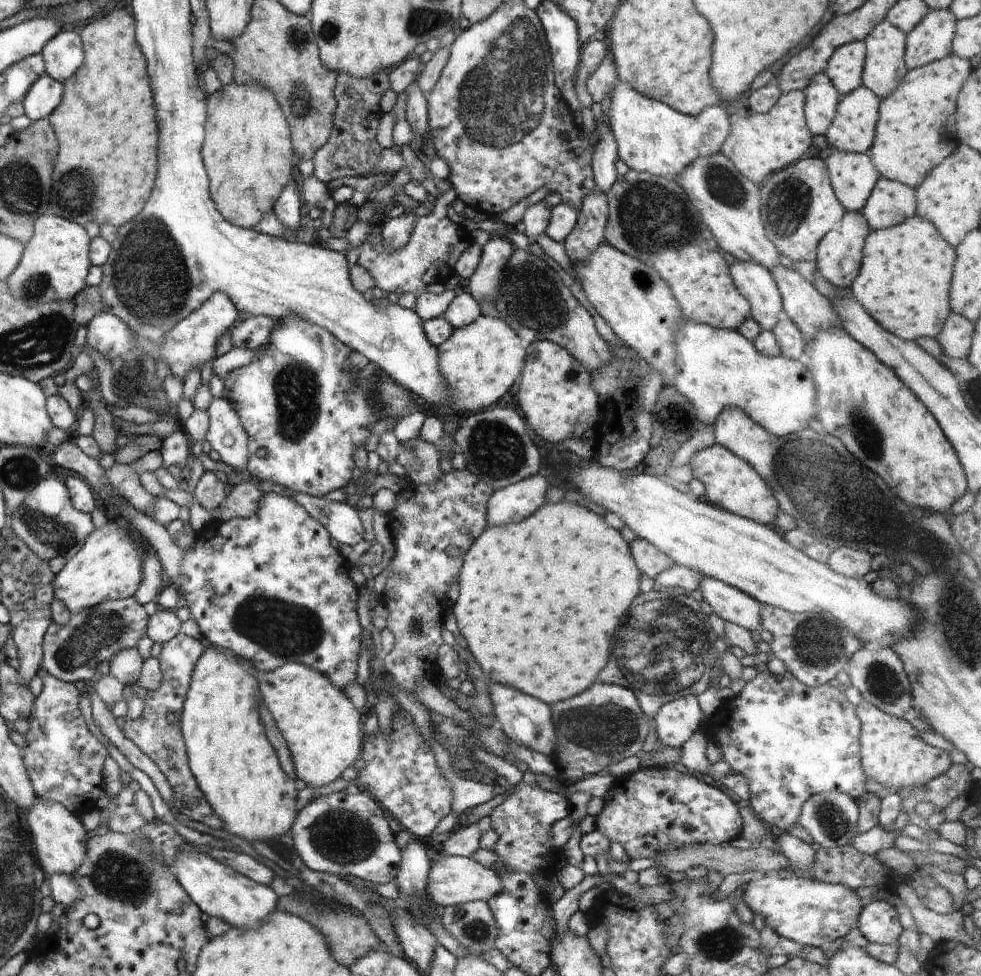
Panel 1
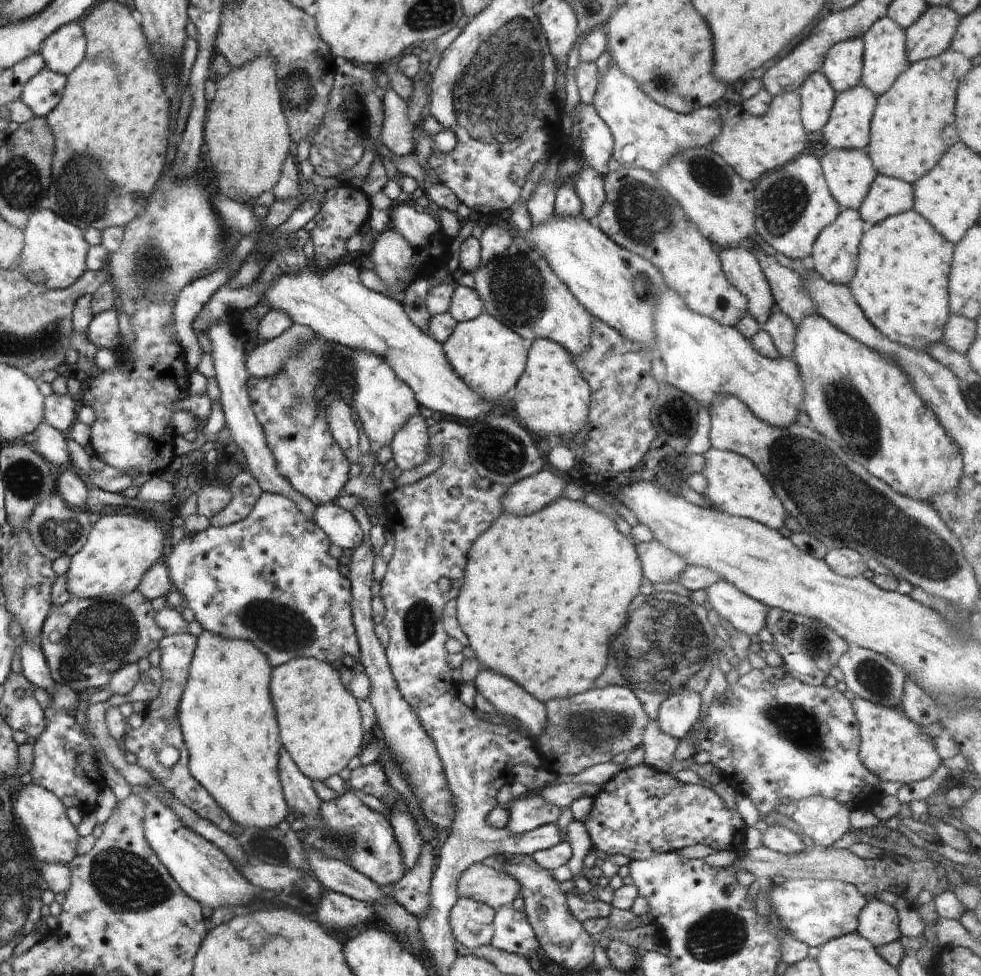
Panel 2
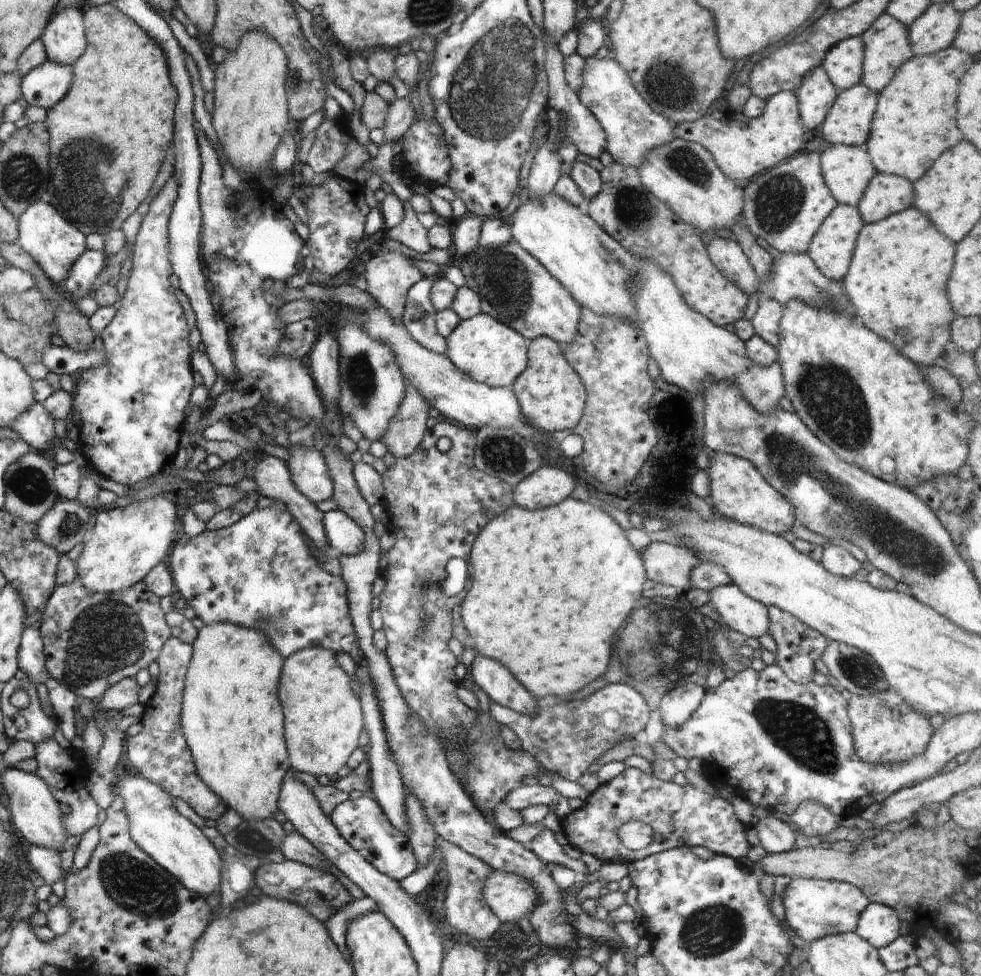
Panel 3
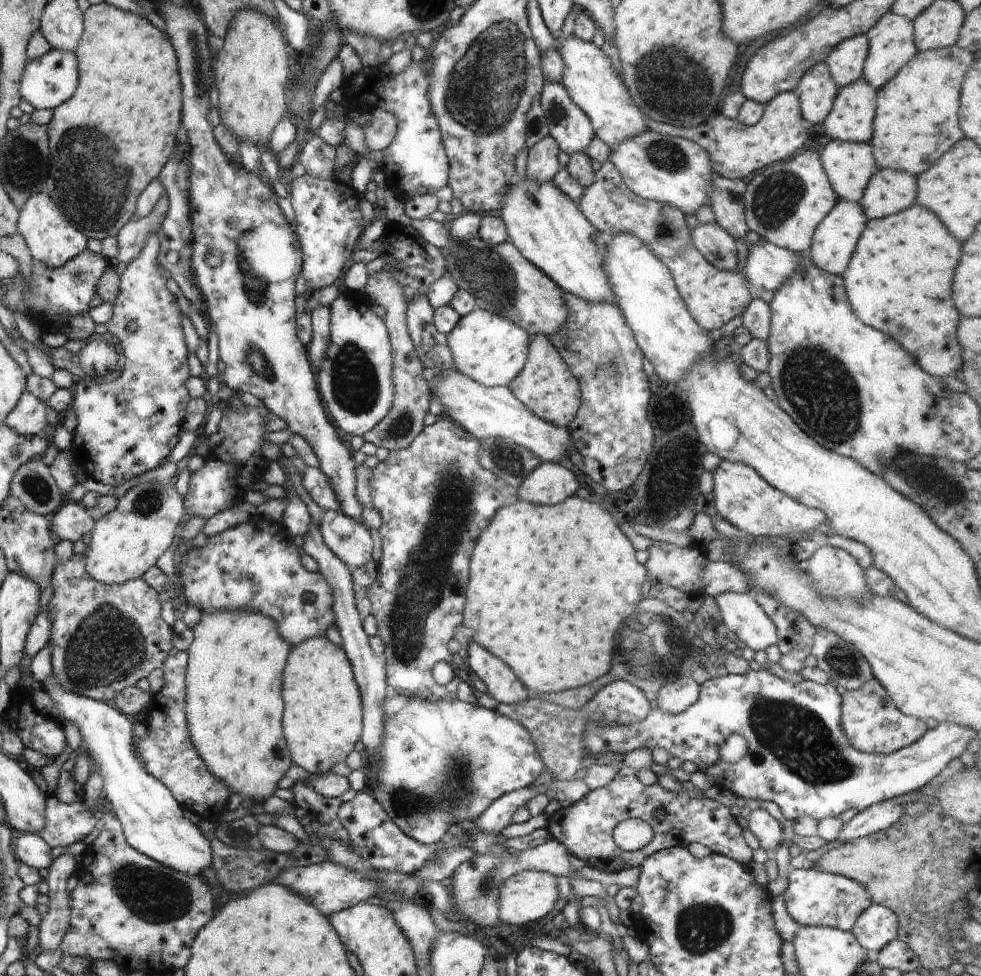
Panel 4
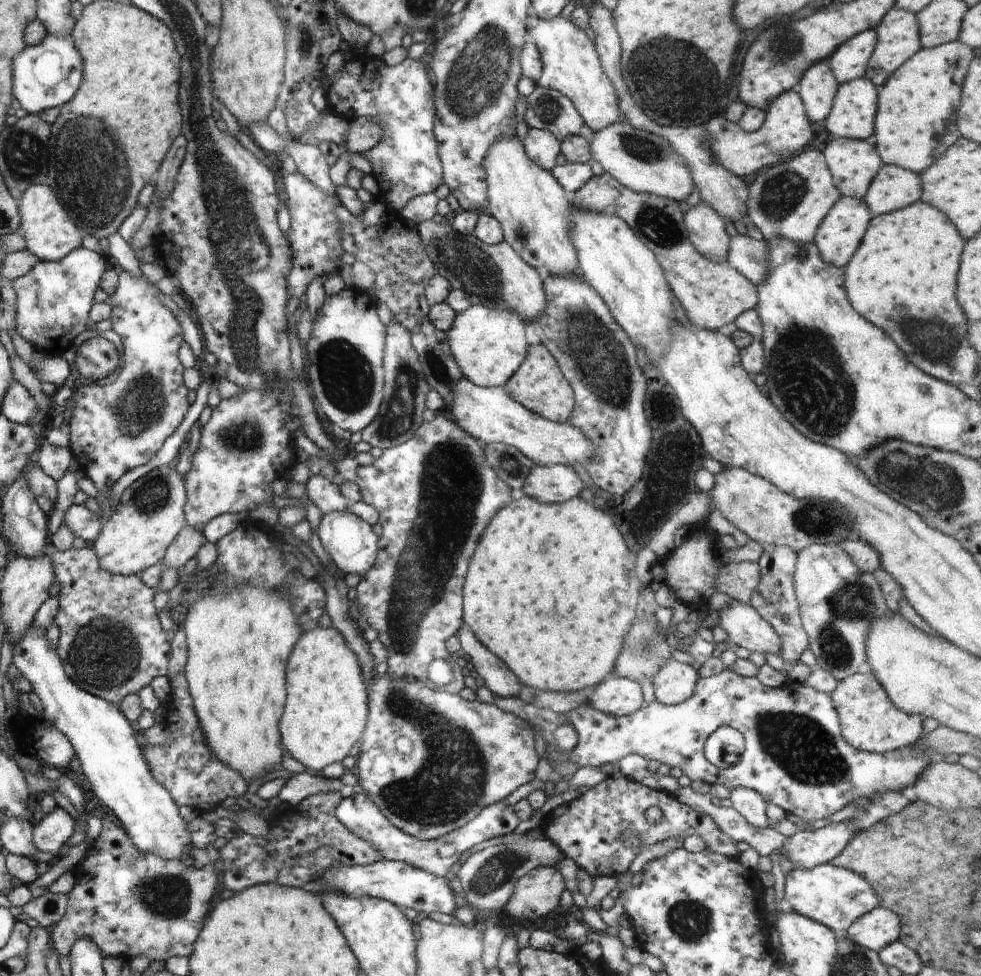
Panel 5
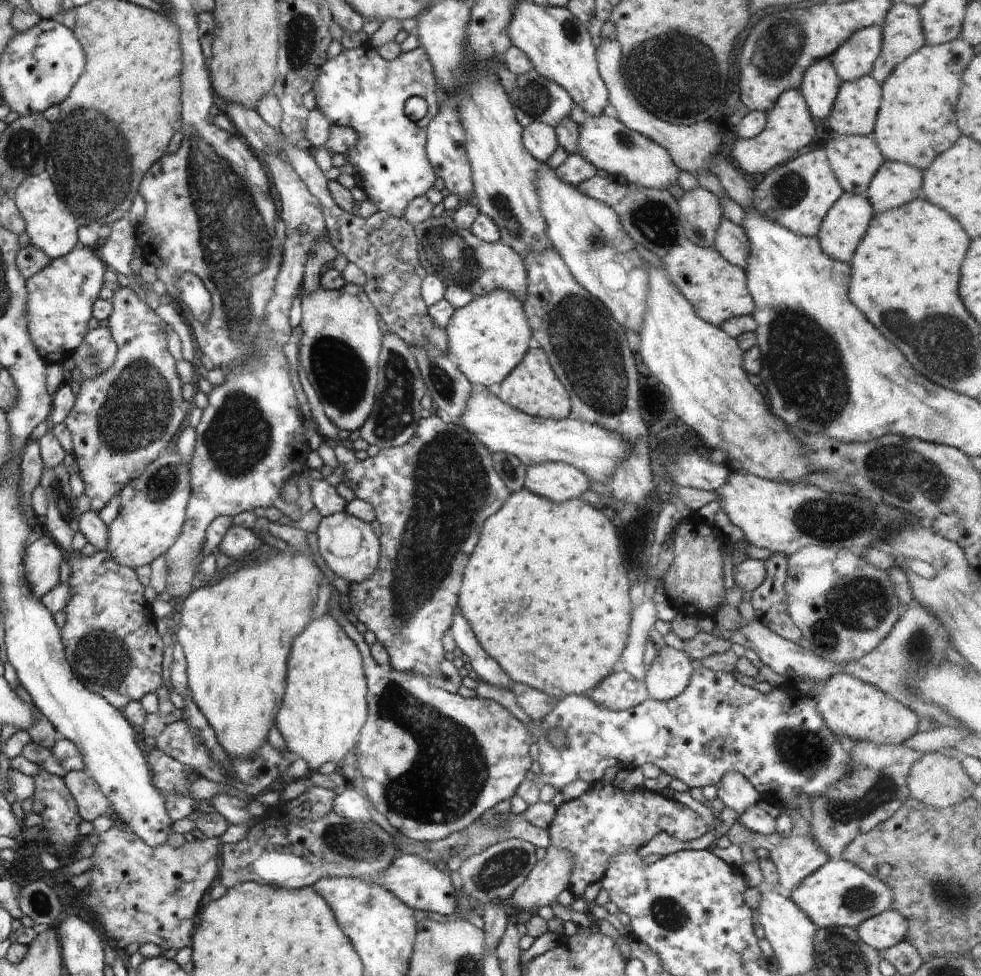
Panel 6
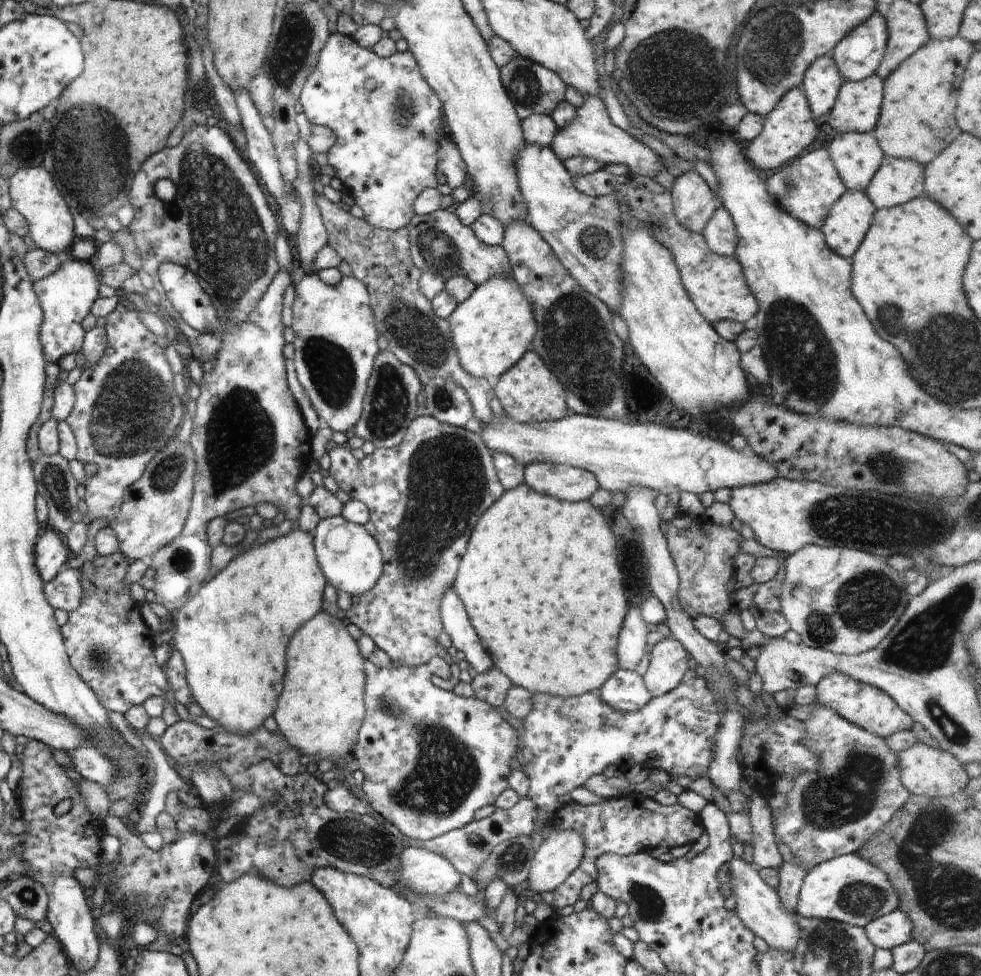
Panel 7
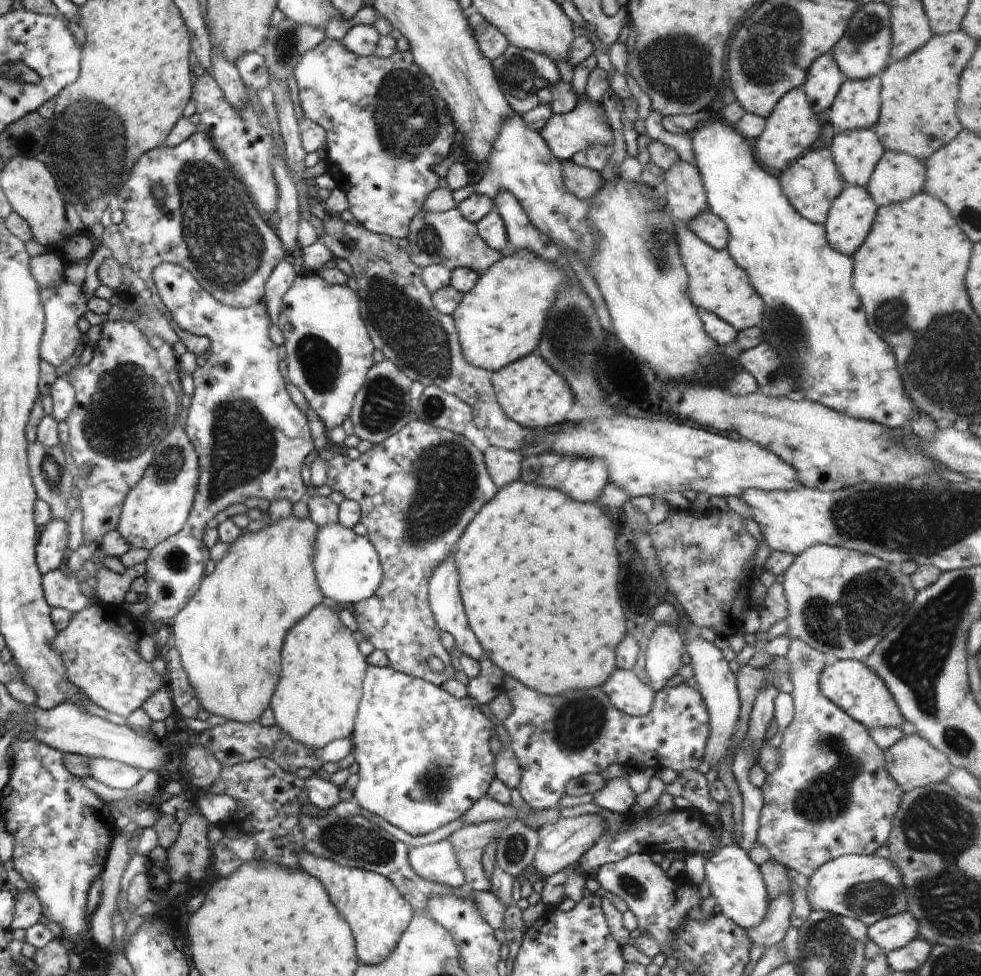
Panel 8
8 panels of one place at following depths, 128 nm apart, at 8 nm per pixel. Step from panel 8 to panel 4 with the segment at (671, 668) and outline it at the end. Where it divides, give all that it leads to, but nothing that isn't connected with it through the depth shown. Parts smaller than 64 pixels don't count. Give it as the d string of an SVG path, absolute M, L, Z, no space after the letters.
M680 676L660 688L655 706L667 714L680 714L699 700L699 693L699 685L694 678Z

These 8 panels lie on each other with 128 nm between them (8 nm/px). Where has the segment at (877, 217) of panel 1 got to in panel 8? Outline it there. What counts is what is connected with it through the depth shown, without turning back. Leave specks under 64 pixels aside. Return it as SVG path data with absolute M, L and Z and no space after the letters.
M885 150L868 180L867 190L878 207L897 204L924 191L923 162L905 153Z

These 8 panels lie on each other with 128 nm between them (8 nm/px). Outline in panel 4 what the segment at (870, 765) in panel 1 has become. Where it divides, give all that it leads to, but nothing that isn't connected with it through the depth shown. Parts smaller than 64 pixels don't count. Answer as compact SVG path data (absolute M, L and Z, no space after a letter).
M874 678L862 684L858 690L846 690L840 698L842 730L855 750L892 754L910 746L928 730L924 721L902 714L889 698L888 692Z

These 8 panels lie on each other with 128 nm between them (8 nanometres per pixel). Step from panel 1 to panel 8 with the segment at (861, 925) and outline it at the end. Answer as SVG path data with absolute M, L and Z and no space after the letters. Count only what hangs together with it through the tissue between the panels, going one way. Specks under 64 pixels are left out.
M907 911L882 918L867 928L867 937L883 951L898 950L918 935L918 922Z

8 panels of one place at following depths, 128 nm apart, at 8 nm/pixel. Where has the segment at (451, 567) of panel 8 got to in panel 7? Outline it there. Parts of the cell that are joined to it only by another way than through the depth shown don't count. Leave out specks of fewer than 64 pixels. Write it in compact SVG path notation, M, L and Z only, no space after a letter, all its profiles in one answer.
M452 586L440 598L440 618L443 631L452 639L452 646L462 653L464 666L477 674L484 674L494 668L490 656L484 650L478 634L472 628L464 604Z

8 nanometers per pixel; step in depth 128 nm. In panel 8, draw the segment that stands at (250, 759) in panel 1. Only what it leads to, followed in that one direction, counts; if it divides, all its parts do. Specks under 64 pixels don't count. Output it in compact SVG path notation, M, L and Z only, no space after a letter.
M291 516L271 522L256 532L242 531L228 552L218 562L211 563L194 597L169 623L182 668L204 710L228 721L249 724L259 721L269 707L276 682L280 680L280 650L286 632L300 618L308 616L314 606L326 601L313 568L318 530L309 518Z

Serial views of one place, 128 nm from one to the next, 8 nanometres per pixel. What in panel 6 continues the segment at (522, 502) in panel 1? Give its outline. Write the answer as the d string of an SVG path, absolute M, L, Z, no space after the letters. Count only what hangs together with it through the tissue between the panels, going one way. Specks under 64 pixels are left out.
M560 462L527 467L524 488L556 503L580 498L588 492L590 480L580 470Z

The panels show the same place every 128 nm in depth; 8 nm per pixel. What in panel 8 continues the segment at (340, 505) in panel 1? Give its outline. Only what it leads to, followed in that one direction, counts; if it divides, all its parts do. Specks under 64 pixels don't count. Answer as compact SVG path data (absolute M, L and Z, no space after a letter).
M342 524L319 528L315 542L313 568L318 588L330 604L354 605L372 599L380 587L384 574L376 548L366 536L358 536L354 530Z

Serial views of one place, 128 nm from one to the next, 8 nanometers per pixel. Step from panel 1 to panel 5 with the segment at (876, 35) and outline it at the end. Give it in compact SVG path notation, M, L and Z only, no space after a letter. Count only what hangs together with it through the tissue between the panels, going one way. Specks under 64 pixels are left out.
M896 6L892 7L884 15L876 30L876 46L868 61L865 77L869 78L876 87L876 90L879 91L882 85L890 78L890 75L894 74L909 58L912 58L922 46L917 15Z

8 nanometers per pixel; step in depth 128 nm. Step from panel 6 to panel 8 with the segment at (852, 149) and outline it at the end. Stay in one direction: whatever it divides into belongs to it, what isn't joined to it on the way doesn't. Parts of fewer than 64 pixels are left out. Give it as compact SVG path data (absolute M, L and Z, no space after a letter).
M873 129L844 130L834 136L829 150L845 183L864 187L885 152Z

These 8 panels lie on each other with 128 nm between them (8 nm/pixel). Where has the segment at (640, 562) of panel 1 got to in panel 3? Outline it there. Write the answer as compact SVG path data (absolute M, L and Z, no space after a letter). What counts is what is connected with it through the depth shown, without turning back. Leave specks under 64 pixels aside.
M652 542L642 561L647 580L676 588L681 594L691 590L691 573L701 562L688 546Z

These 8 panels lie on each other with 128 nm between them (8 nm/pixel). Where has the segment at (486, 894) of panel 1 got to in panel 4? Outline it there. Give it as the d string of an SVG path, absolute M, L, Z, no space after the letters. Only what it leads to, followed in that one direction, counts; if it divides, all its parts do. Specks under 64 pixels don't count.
M524 870L520 874L514 874L504 882L500 888L500 900L498 900L499 922L522 926L537 921L550 914L559 899L557 877L544 871Z

